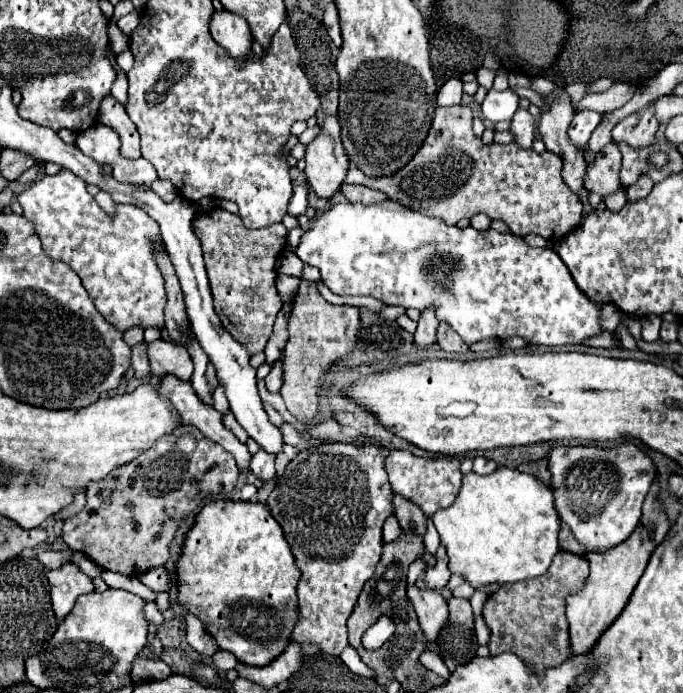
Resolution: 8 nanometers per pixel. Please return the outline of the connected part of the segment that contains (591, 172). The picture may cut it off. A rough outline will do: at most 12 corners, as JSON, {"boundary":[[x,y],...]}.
{"boundary":[[604,146],[586,166],[584,188],[602,196],[618,190],[620,150]]}

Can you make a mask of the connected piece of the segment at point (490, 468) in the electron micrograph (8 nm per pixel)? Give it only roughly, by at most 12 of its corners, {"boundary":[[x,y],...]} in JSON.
{"boundary":[[482,456],[474,458],[474,472],[492,474],[498,464]]}

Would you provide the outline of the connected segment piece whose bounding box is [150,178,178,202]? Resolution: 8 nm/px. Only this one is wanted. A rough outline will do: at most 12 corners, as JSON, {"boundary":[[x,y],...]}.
{"boundary":[[170,180],[150,184],[162,200],[170,202],[178,196]]}

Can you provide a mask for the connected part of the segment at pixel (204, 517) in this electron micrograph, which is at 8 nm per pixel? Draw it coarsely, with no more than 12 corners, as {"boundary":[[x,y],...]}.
{"boundary":[[206,504],[180,606],[268,666],[298,620],[300,570],[266,504]]}

